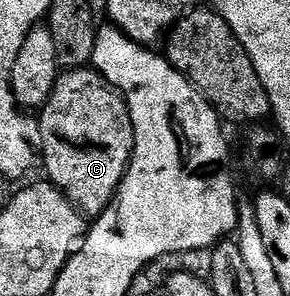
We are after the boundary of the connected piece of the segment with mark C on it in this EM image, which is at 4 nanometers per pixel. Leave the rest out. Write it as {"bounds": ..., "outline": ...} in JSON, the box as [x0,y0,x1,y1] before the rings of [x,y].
{"bounds":[37,68,135,220],"outline":[[[94,68],[80,69],[64,69],[58,79],[53,84],[53,90],[49,96],[47,103],[38,111],[37,121],[39,124],[39,140],[38,145],[41,147],[41,166],[47,169],[46,177],[51,183],[59,189],[70,202],[79,209],[84,219],[94,220],[101,216],[101,212],[105,212],[105,208],[109,208],[109,204],[115,199],[115,194],[119,190],[121,180],[127,171],[127,165],[131,162],[131,153],[135,147],[135,133],[133,132],[133,120],[129,116],[129,108],[127,101],[119,94],[119,92],[110,86],[108,82],[94,70]]]}

